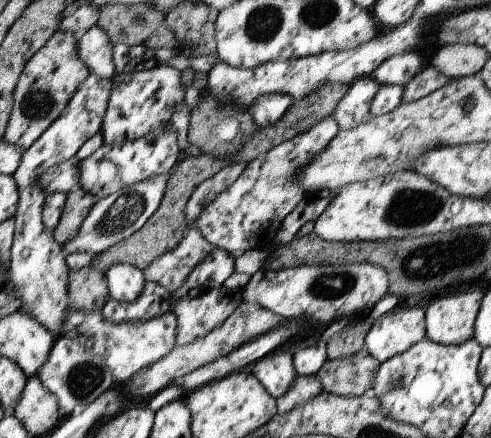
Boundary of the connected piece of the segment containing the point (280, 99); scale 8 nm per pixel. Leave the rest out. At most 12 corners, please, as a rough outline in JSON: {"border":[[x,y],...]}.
{"border":[[273,93],[259,98],[249,112],[260,128],[276,125],[293,97]]}

